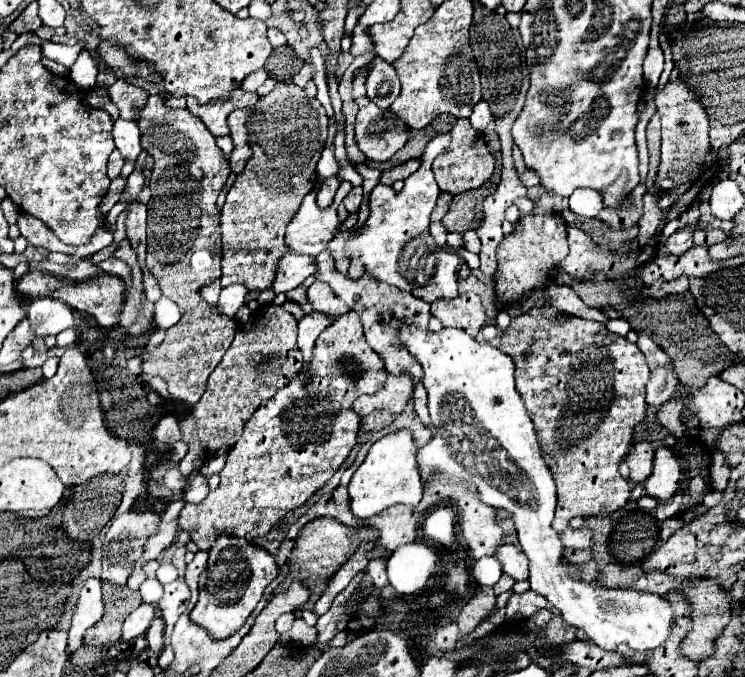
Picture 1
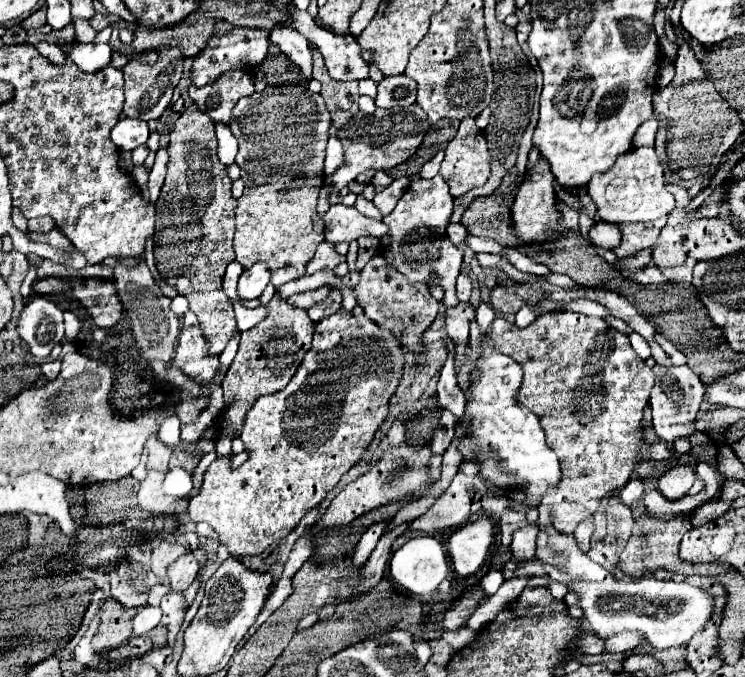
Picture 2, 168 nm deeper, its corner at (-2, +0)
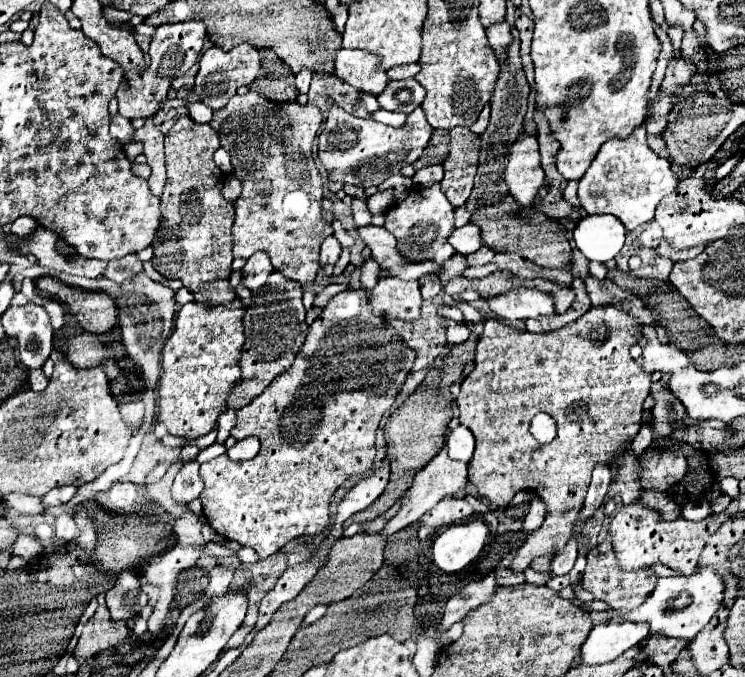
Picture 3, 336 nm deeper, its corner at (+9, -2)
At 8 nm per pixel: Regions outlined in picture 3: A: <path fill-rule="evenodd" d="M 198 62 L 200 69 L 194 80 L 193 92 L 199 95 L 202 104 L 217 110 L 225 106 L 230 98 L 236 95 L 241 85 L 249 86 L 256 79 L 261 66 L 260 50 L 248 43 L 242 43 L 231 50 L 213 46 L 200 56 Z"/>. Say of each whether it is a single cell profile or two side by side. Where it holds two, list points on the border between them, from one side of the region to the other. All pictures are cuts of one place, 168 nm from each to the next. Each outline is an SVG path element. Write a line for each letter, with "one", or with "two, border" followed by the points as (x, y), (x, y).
A: one

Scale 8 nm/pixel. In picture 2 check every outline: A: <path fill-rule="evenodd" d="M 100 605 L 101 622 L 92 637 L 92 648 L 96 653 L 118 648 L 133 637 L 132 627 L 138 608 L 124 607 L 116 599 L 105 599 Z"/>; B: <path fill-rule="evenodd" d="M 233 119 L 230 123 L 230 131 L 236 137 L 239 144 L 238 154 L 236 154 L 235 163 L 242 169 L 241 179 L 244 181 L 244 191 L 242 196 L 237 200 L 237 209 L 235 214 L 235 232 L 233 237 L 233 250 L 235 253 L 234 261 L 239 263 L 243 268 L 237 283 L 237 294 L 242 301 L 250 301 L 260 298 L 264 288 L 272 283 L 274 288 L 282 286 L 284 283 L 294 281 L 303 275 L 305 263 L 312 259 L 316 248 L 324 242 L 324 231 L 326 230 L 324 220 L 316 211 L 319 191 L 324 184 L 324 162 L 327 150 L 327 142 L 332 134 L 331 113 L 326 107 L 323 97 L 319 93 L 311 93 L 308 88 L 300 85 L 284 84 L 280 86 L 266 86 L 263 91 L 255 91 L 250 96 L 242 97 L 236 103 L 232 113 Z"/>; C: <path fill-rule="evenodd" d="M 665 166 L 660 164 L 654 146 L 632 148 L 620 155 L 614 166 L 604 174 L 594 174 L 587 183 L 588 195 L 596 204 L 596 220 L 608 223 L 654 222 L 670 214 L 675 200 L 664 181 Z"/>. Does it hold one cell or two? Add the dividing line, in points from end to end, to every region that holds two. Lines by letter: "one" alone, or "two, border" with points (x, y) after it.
A: one
B: two, border (243, 270), (256, 262), (262, 262), (268, 269), (271, 282)
C: one

